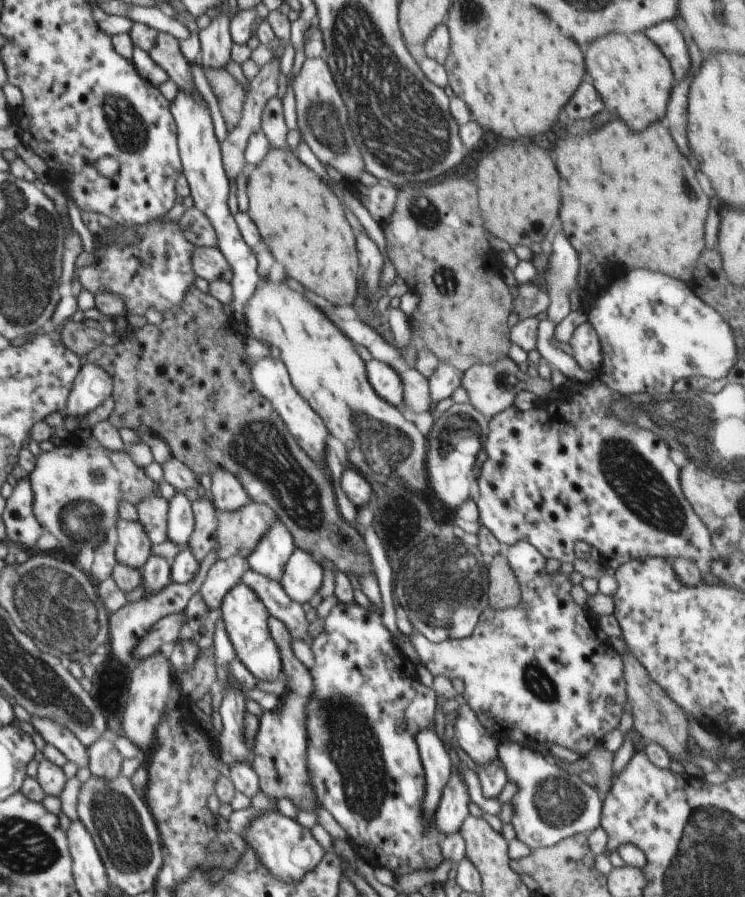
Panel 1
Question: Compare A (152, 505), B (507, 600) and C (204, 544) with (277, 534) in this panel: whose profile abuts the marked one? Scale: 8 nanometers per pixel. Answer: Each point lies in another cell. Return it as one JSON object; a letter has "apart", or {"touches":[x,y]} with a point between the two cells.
{"A":"apart","B":"apart","C":"apart"}

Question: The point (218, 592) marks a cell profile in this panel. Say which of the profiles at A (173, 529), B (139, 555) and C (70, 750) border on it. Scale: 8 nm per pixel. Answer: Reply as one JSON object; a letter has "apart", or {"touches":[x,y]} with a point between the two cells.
{"A":"apart","B":"apart","C":"apart"}

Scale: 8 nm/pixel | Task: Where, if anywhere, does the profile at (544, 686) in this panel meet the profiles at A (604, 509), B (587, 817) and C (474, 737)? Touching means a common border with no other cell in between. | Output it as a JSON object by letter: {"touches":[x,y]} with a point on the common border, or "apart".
{"A":{"touches":[533,545]},"B":{"touches":[529,747]},"C":{"touches":[478,719]}}

